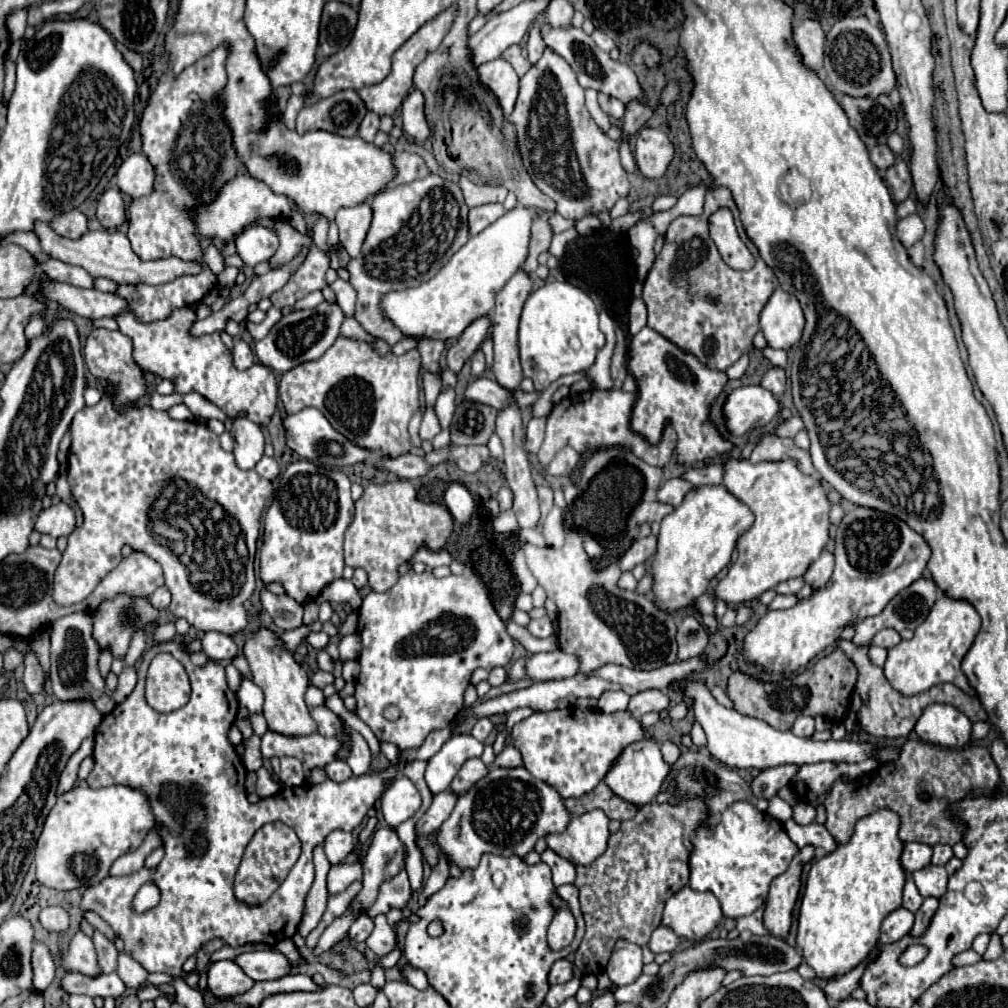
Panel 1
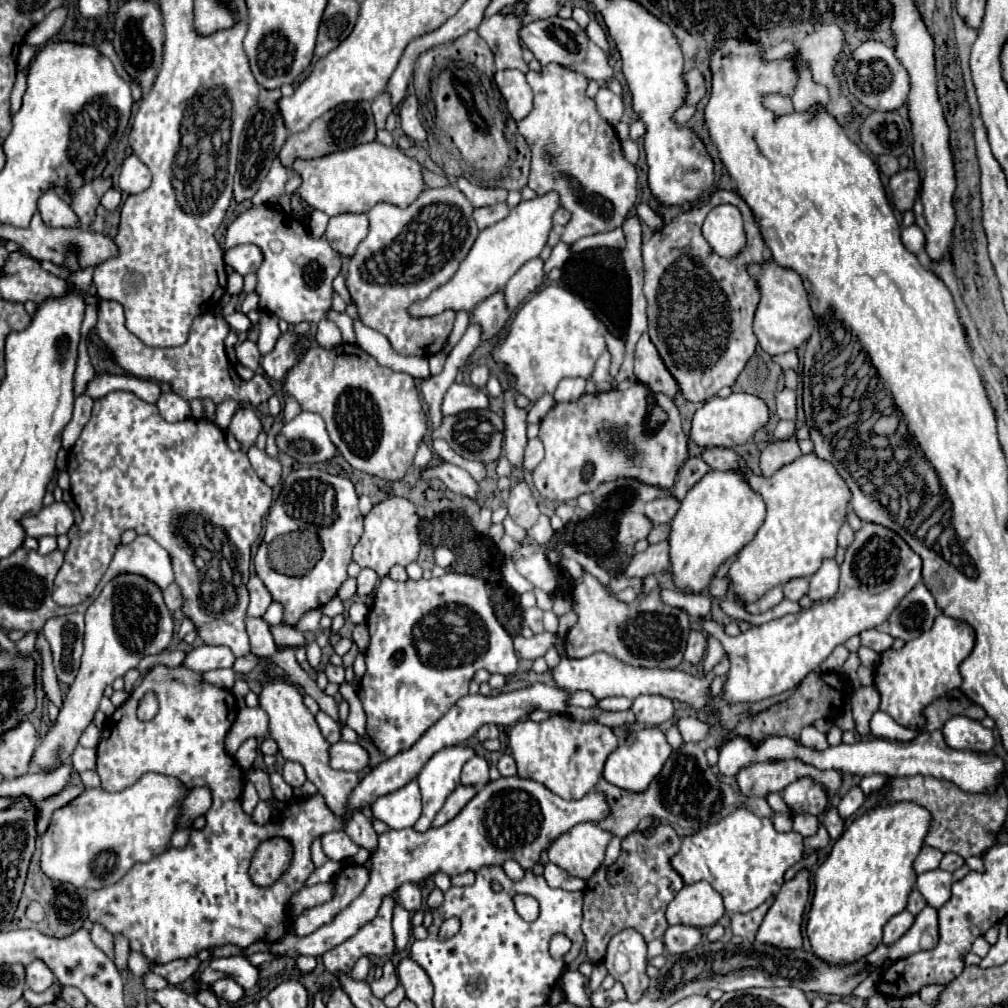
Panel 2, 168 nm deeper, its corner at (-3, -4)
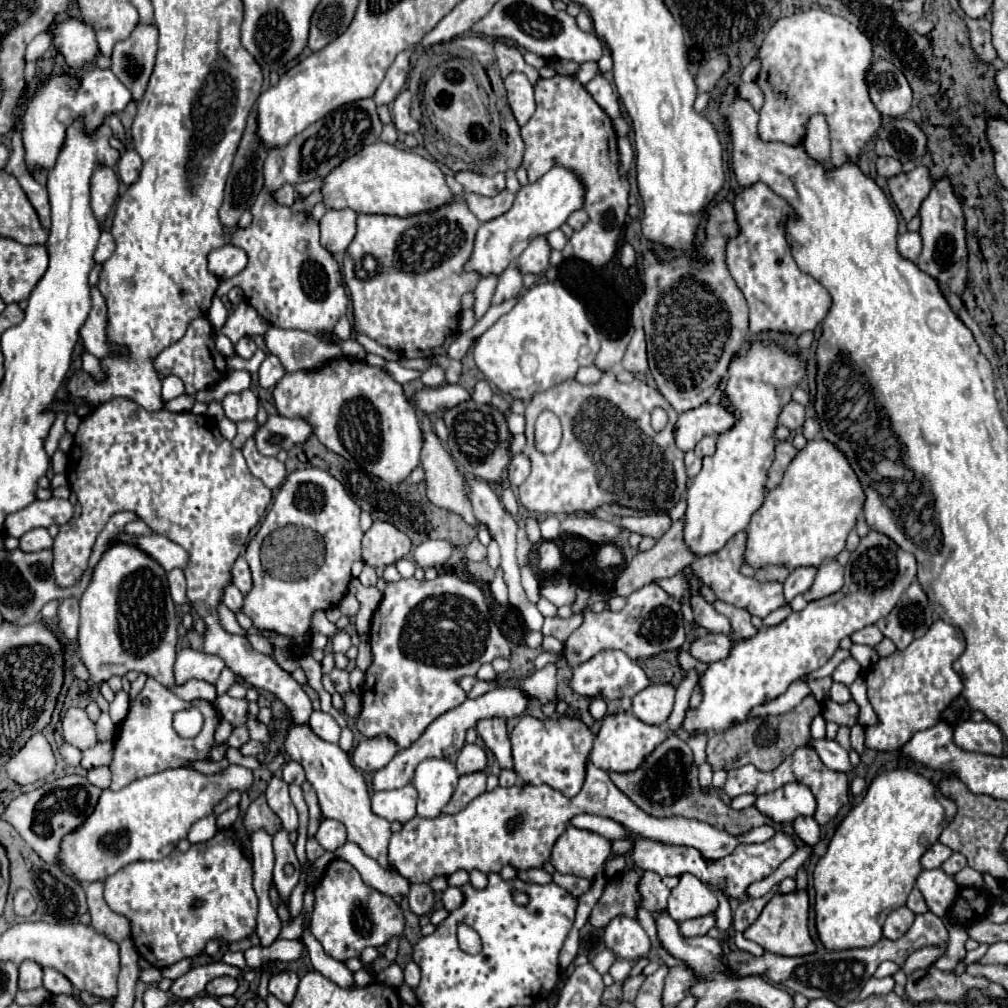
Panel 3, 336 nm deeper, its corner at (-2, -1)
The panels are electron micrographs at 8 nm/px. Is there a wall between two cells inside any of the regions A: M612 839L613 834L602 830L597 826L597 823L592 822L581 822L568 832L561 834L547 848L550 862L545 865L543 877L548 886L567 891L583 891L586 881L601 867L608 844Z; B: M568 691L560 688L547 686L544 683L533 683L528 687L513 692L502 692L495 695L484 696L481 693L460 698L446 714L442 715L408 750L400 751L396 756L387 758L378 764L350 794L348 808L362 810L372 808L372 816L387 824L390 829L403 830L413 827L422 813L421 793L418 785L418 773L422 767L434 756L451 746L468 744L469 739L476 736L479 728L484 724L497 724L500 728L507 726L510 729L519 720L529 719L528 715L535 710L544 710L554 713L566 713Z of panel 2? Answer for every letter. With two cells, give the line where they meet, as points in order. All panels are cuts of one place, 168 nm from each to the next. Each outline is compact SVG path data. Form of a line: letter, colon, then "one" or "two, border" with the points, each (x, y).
A: two, border (549, 863), (555, 863), (572, 875), (580, 877), (585, 881)
B: two, border (416, 779), (412, 779), (389, 793), (380, 795), (371, 805)

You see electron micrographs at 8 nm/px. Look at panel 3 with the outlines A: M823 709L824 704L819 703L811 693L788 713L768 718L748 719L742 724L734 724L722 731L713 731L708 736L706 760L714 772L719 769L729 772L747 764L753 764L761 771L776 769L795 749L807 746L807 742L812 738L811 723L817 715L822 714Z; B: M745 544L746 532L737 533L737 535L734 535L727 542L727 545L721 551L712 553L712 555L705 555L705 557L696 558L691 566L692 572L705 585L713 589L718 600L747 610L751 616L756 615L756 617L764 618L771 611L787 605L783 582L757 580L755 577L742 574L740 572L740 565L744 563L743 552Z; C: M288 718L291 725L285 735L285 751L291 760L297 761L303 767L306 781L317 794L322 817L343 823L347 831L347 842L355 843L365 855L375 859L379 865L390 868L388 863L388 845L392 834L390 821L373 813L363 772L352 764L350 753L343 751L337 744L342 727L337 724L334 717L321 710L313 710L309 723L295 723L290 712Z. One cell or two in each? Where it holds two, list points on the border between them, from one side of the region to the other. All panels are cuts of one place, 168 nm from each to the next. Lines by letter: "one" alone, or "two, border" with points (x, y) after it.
A: one
B: one
C: two, border (309, 723), (310, 728), (320, 738), (336, 744)

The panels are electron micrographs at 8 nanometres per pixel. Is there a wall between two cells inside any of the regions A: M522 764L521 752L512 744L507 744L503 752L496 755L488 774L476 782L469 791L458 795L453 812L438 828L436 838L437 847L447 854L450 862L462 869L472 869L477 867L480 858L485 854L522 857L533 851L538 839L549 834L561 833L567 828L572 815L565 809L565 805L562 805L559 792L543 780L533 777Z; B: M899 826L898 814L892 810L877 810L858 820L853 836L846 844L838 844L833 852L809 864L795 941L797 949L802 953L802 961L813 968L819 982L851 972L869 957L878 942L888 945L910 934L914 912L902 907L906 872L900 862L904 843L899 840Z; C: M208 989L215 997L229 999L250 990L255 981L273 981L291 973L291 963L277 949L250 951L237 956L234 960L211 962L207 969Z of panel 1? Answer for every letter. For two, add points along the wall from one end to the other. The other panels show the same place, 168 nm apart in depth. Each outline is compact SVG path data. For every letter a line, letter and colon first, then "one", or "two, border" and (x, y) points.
A: two, border (492, 765), (501, 767), (521, 766)
B: two, border (901, 907), (899, 906), (894, 909), (880, 923), (879, 941)
C: two, border (235, 959), (234, 961), (249, 976), (256, 980)

